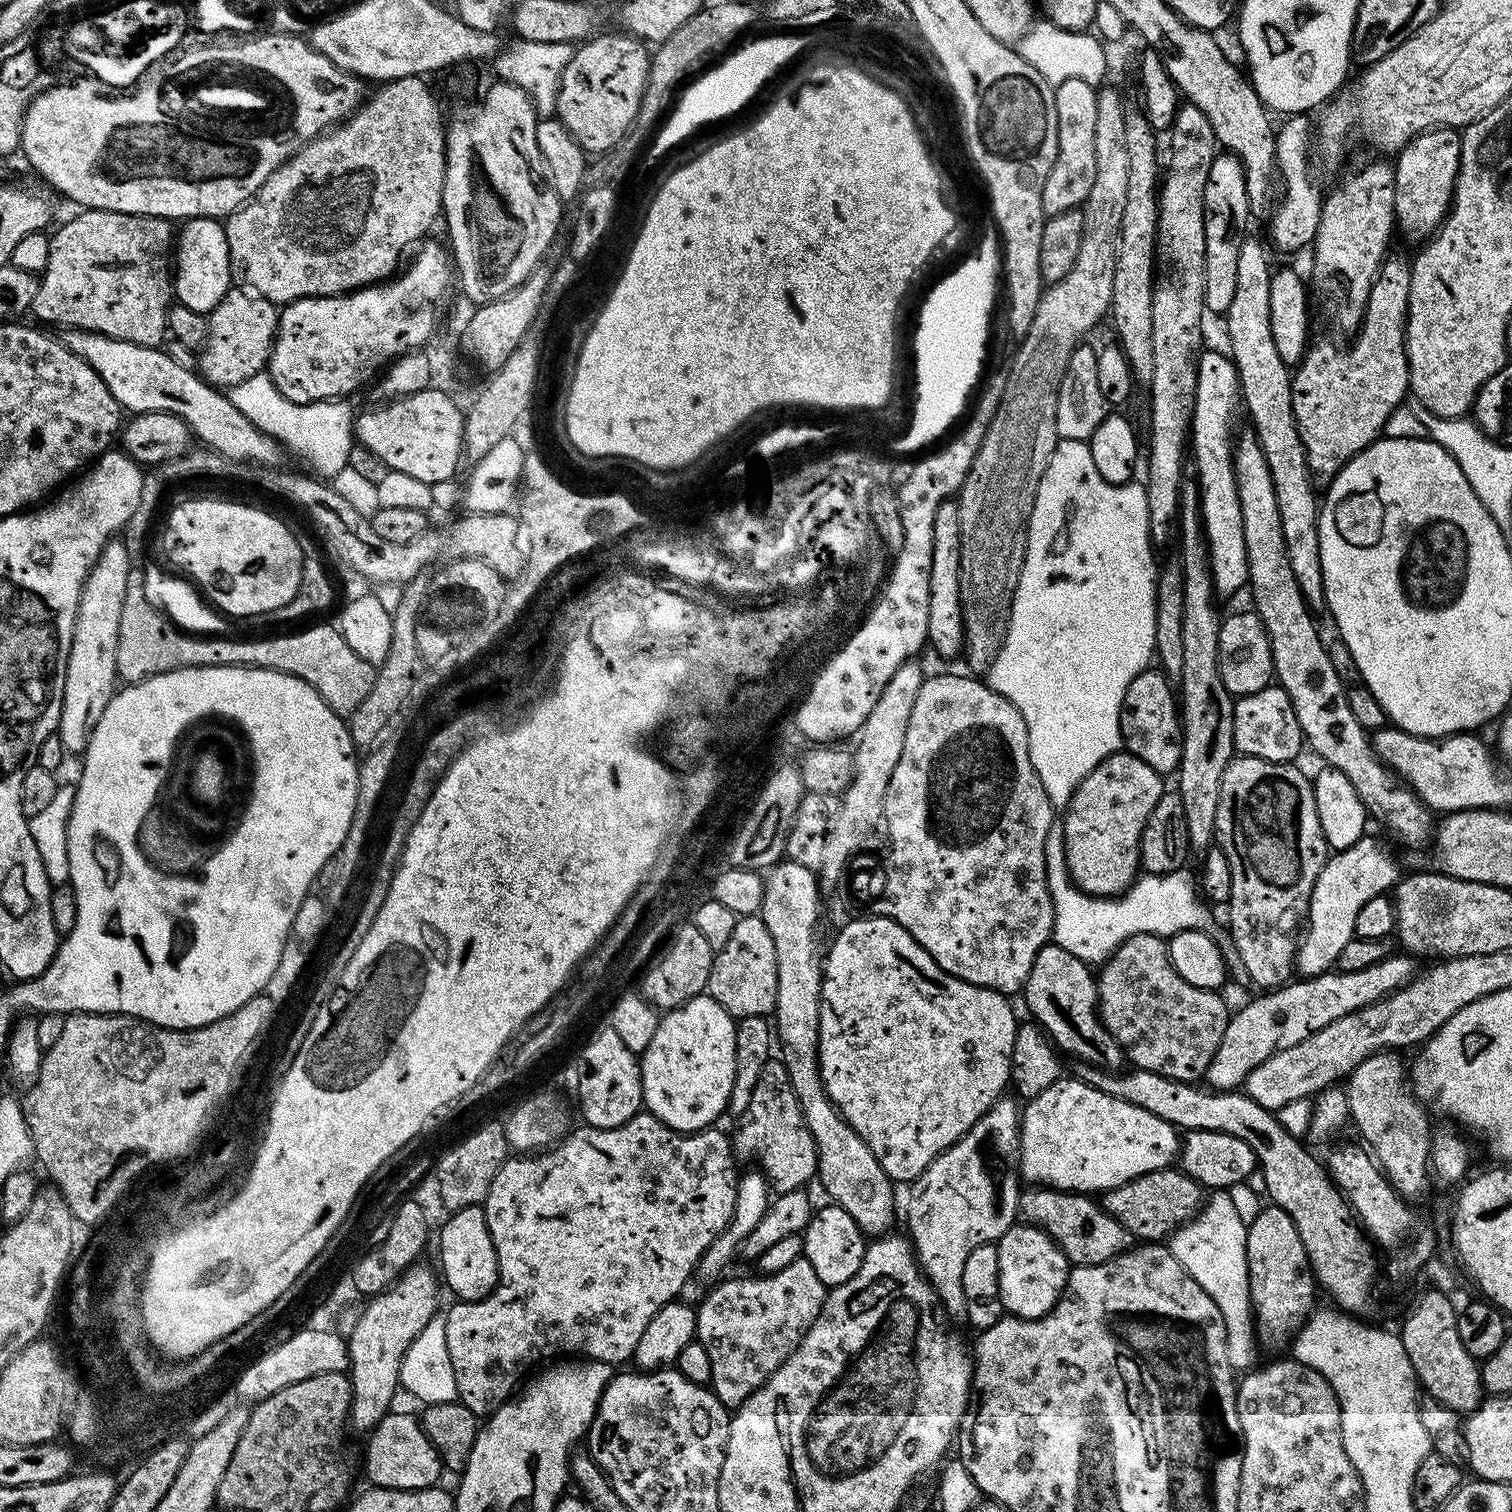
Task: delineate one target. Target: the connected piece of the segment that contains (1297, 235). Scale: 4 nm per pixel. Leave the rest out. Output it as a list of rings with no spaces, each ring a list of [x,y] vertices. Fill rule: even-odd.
[[[1292,114],[1289,115],[1287,117],[1288,120],[1285,122],[1284,125],[1279,127],[1277,127],[1275,129],[1275,134],[1276,134],[1276,167],[1277,169],[1282,170],[1282,176],[1285,176],[1286,179],[1288,179],[1288,189],[1285,190],[1284,192],[1284,201],[1281,202],[1280,205],[1277,206],[1276,208],[1276,213],[1275,212],[1275,208],[1274,211],[1271,213],[1272,216],[1272,221],[1269,222],[1268,224],[1268,236],[1270,239],[1273,240],[1274,243],[1276,243],[1276,248],[1278,251],[1280,252],[1300,252],[1305,249],[1307,249],[1309,247],[1309,245],[1311,245],[1312,243],[1312,239],[1316,236],[1316,231],[1318,230],[1318,218],[1320,217],[1320,205],[1322,203],[1322,192],[1319,192],[1318,189],[1316,189],[1316,184],[1314,181],[1312,181],[1312,172],[1310,169],[1308,169],[1308,144],[1309,144],[1309,148],[1310,148],[1310,141],[1313,139],[1314,136],[1314,128],[1313,125],[1310,123],[1309,120],[1309,124],[1308,124],[1308,119],[1309,117],[1307,115],[1304,114]]]

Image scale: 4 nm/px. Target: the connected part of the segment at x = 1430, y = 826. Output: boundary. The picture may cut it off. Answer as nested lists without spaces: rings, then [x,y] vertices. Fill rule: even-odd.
[[[1245,430],[1241,436],[1239,433],[1232,449],[1232,469],[1238,502],[1242,506],[1242,534],[1246,534],[1247,587],[1252,588],[1251,607],[1262,618],[1262,626],[1266,626],[1275,679],[1279,687],[1286,690],[1294,706],[1307,747],[1319,754],[1327,767],[1337,768],[1350,778],[1350,786],[1358,790],[1364,810],[1373,821],[1381,820],[1412,844],[1420,843],[1427,836],[1429,839],[1434,832],[1433,813],[1392,769],[1374,755],[1369,733],[1350,710],[1346,684],[1340,681],[1320,641],[1320,632],[1312,621],[1313,613],[1294,578],[1294,570],[1290,570],[1286,538],[1282,538],[1278,498],[1274,498],[1274,478],[1270,478],[1266,454],[1262,454],[1262,446],[1251,431]]]

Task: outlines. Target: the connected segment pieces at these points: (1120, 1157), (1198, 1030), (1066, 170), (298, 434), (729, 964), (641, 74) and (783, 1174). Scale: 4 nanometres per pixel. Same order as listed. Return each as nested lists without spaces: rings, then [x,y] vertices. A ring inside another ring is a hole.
[[[1061,1078],[1023,1105],[1018,1176],[1032,1186],[1103,1194],[1142,1174],[1169,1167],[1177,1159],[1180,1141],[1178,1129],[1150,1110],[1091,1088],[1079,1078]]]
[[[1138,934],[1126,938],[1113,951],[1107,960],[1099,965],[1096,981],[1096,1002],[1100,1013],[1100,1023],[1106,1026],[1106,1030],[1112,1037],[1120,1043],[1124,1049],[1124,1055],[1129,1061],[1133,1060],[1136,1068],[1145,1068],[1154,1074],[1162,1074],[1171,1080],[1179,1080],[1181,1082],[1196,1082],[1203,1077],[1204,1071],[1210,1066],[1210,1062],[1214,1058],[1214,1054],[1218,1050],[1218,1042],[1222,1042],[1222,1034],[1228,1025],[1228,1017],[1230,1008],[1224,1005],[1224,1000],[1220,997],[1219,991],[1210,988],[1199,988],[1198,986],[1190,986],[1190,982],[1186,982],[1186,978],[1182,978],[1182,974],[1178,974],[1178,970],[1174,970],[1174,966],[1168,957],[1167,943],[1161,937],[1154,934]]]
[[[1076,76],[1055,85],[1058,114],[1058,154],[1046,186],[1042,190],[1042,210],[1045,217],[1080,208],[1094,186],[1095,150],[1094,128],[1097,125],[1097,89]]]
[[[267,371],[259,372],[253,378],[248,378],[245,382],[239,383],[227,389],[226,395],[230,398],[230,402],[246,418],[258,426],[260,430],[269,436],[274,437],[277,443],[280,443],[287,451],[291,450],[298,454],[302,459],[306,460],[314,469],[312,469],[319,477],[326,480],[332,480],[340,470],[344,469],[349,461],[349,454],[354,448],[354,433],[355,433],[355,417],[354,411],[347,405],[344,400],[319,400],[316,403],[298,404],[290,402],[289,399],[281,394],[273,384],[273,380],[268,376]]]
[[[759,914],[741,916],[730,934],[730,942],[712,957],[712,969],[706,989],[733,1018],[742,1016],[771,1017],[778,998],[778,954],[774,954],[774,938],[766,930]]]
[[[616,30],[613,36],[593,35],[575,49],[557,91],[555,119],[566,126],[585,153],[612,151],[636,122],[648,81],[650,52],[645,41]]]
[[[770,1058],[766,1066],[762,1066],[762,1074],[754,1086],[754,1094],[750,1098],[750,1106],[740,1117],[736,1133],[731,1133],[733,1153],[741,1161],[751,1156],[760,1159],[759,1171],[763,1172],[769,1189],[773,1193],[794,1192],[805,1187],[808,1179],[816,1176],[818,1154],[814,1146],[814,1138],[804,1125],[802,1110],[798,1106],[798,1098],[794,1098],[794,1090],[790,1086],[790,1078],[784,1069],[784,1061]]]

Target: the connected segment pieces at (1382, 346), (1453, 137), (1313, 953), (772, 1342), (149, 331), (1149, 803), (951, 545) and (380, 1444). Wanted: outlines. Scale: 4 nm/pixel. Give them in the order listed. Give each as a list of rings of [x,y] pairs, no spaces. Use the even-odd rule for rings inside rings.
[[[1377,275],[1372,283],[1356,341],[1349,348],[1335,348],[1328,340],[1315,341],[1292,376],[1298,438],[1302,438],[1308,471],[1320,486],[1331,484],[1358,453],[1381,439],[1387,420],[1410,392],[1405,344],[1409,277],[1384,275]]]
[[[1430,128],[1400,149],[1394,160],[1394,206],[1398,232],[1408,240],[1429,239],[1444,223],[1452,205],[1459,172],[1461,133],[1455,128]]]
[[[1365,838],[1354,842],[1354,846],[1333,851],[1324,868],[1314,882],[1312,897],[1308,900],[1304,941],[1299,941],[1294,968],[1301,977],[1320,976],[1335,965],[1338,954],[1346,947],[1354,935],[1354,918],[1358,910],[1370,898],[1387,893],[1400,880],[1402,872],[1384,853],[1384,848],[1376,840]]]
[[[803,1258],[790,1262],[790,1266],[782,1266],[782,1270],[767,1274],[756,1274],[753,1280],[719,1281],[708,1292],[708,1297],[696,1308],[696,1340],[706,1346],[706,1354],[710,1354],[712,1367],[711,1389],[724,1407],[732,1410],[740,1407],[744,1400],[754,1394],[767,1380],[790,1358],[790,1354],[802,1342],[810,1326],[818,1318],[824,1305],[826,1289],[822,1278],[814,1274],[814,1266]]]
[[[84,210],[79,214],[81,216],[66,221],[56,233],[54,231],[51,233],[50,258],[40,276],[38,294],[34,294],[34,302],[30,309],[31,315],[36,315],[46,324],[61,324],[61,329],[64,330],[81,328],[83,332],[97,332],[103,336],[118,338],[122,342],[134,342],[138,346],[146,346],[147,348],[163,345],[168,332],[168,309],[174,300],[174,276],[170,271],[170,257],[174,252],[173,225],[161,216],[135,216],[121,212],[97,212],[95,210]]]
[[[1127,750],[1113,752],[1112,755],[1105,758],[1098,766],[1094,766],[1094,770],[1090,770],[1090,774],[1086,774],[1086,778],[1074,790],[1074,794],[1070,798],[1070,802],[1063,809],[1064,825],[1062,831],[1064,834],[1064,857],[1066,858],[1066,866],[1068,867],[1068,875],[1072,878],[1072,883],[1076,887],[1081,888],[1086,894],[1091,896],[1118,896],[1132,887],[1132,881],[1137,879],[1140,867],[1140,839],[1142,838],[1142,830],[1146,826],[1146,818],[1150,818],[1150,810],[1154,810],[1158,798],[1166,791],[1166,784],[1163,784],[1161,773],[1155,772],[1150,766],[1146,766],[1146,762],[1142,762],[1142,758],[1132,755]]]
[[[947,500],[934,518],[934,554],[930,554],[930,622],[928,644],[940,656],[959,657],[964,650],[964,611],[960,605],[962,522],[959,503]]]
[[[389,1411],[383,1416],[367,1437],[368,1476],[378,1488],[394,1488],[398,1492],[419,1492],[431,1488],[442,1473],[440,1455],[430,1438],[424,1433],[423,1423],[408,1412]]]

